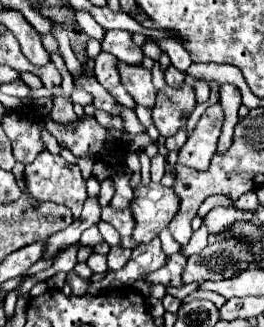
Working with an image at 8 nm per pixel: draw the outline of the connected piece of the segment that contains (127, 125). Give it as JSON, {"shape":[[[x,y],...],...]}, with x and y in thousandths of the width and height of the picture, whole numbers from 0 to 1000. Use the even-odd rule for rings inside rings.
{"shape":[[[466,324],[458,355],[466,361],[466,382],[473,404],[492,410],[523,410],[553,404],[553,394],[534,382],[504,336],[492,336]]]}

